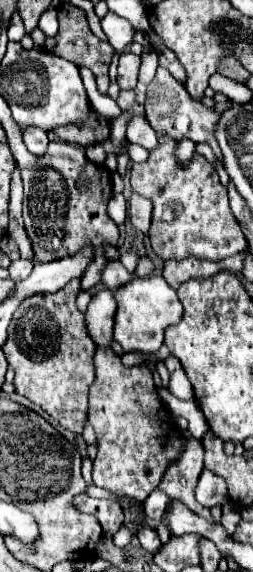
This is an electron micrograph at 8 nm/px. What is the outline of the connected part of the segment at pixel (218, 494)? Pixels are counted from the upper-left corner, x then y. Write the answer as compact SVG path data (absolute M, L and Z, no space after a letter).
M207 468L199 476L199 484L195 488L195 496L197 496L197 502L207 506L207 508L223 505L229 500L225 480L221 476L213 474Z

